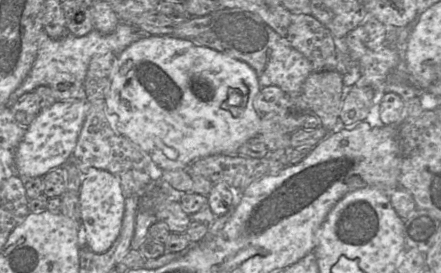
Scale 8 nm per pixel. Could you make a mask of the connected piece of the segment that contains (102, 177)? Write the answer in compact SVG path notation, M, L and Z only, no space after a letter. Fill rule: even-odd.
M90 168L83 175L78 192L81 225L86 235L86 247L97 254L107 252L118 239L125 214L126 198L119 179L109 171Z

